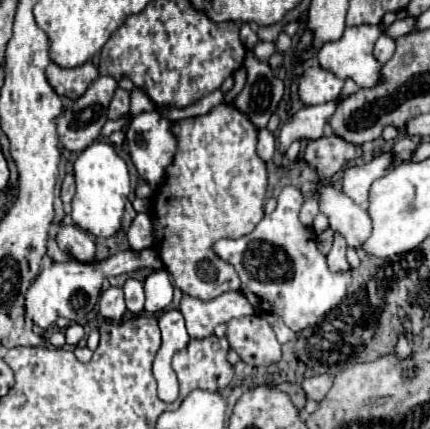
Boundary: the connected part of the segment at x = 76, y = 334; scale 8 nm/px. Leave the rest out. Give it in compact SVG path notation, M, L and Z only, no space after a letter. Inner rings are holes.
M71 324L67 330L65 330L65 338L67 338L67 346L77 346L77 342L83 338L83 326L79 324Z

